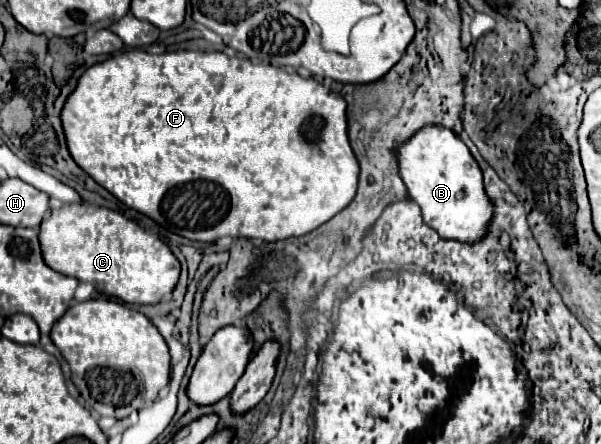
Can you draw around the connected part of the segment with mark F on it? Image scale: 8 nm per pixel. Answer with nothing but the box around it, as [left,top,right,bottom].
[60,22,358,242]

